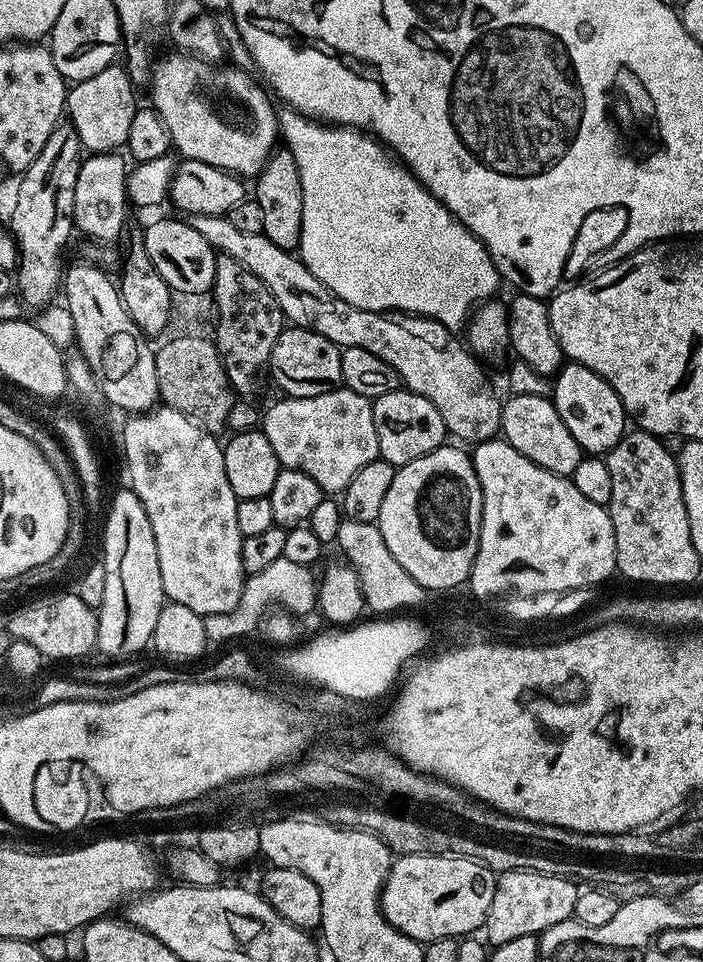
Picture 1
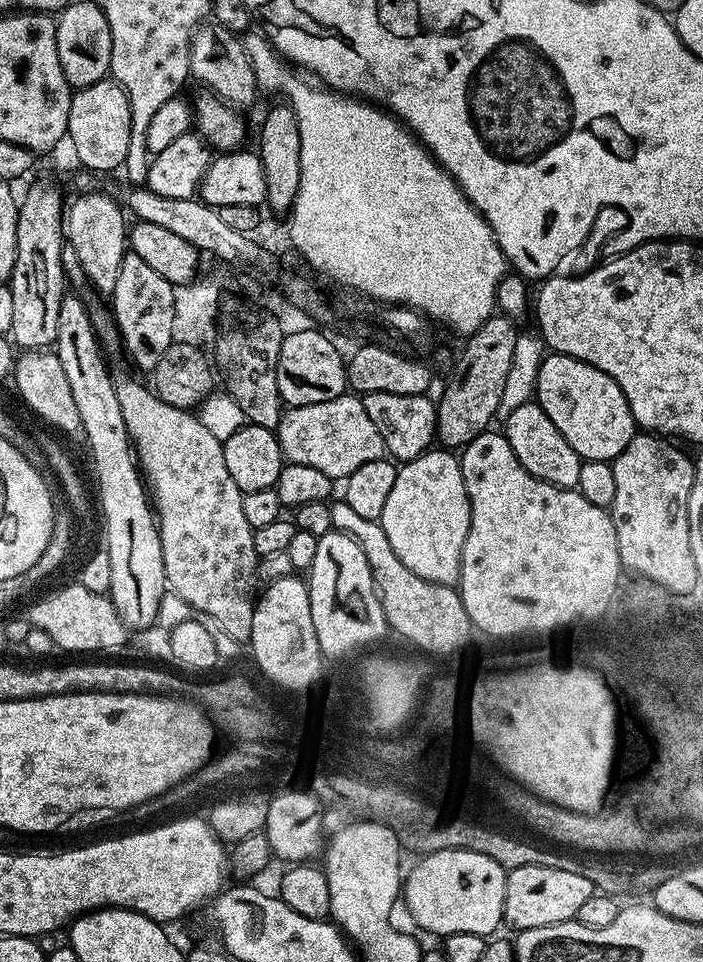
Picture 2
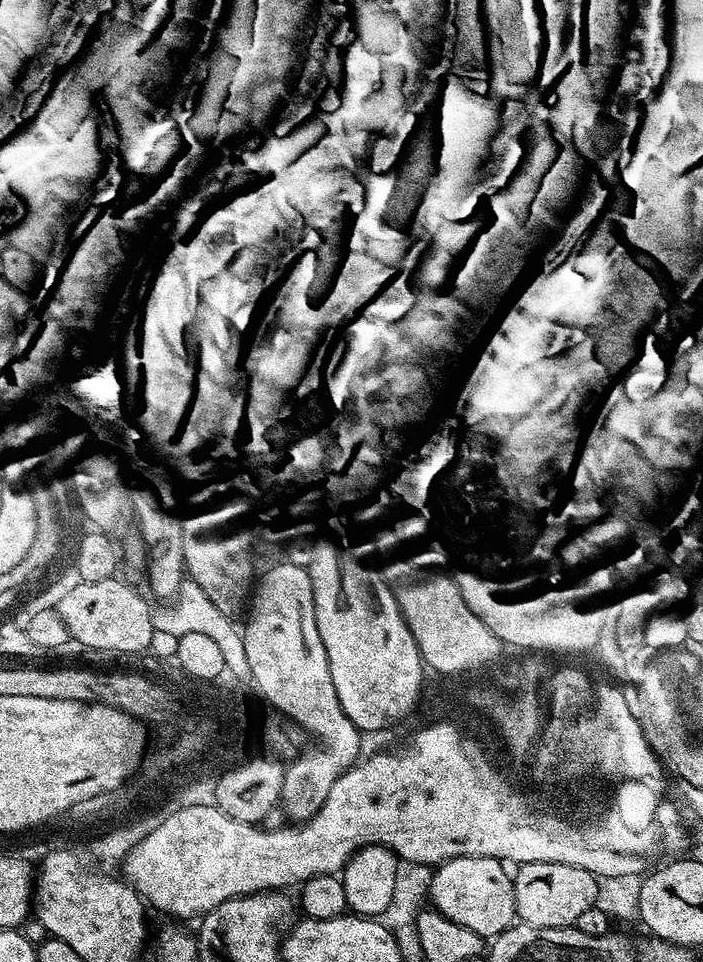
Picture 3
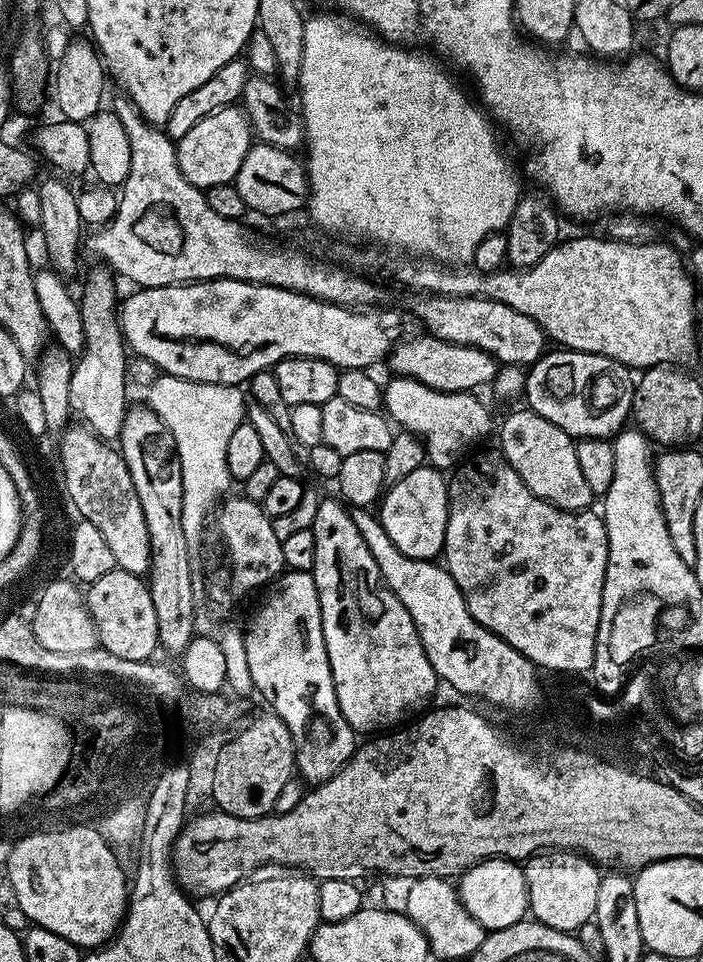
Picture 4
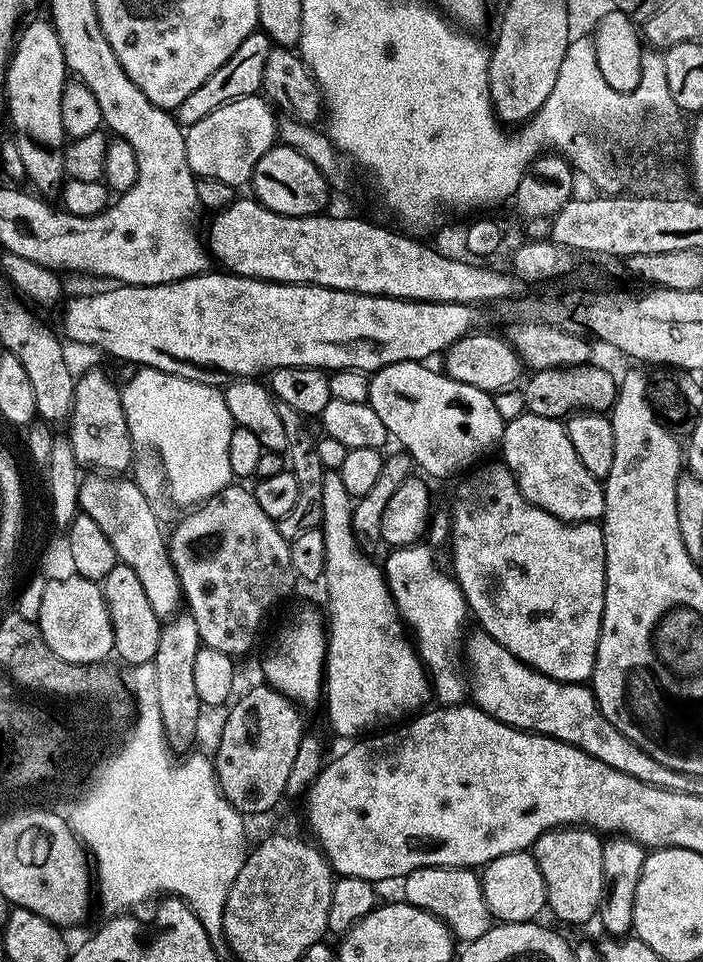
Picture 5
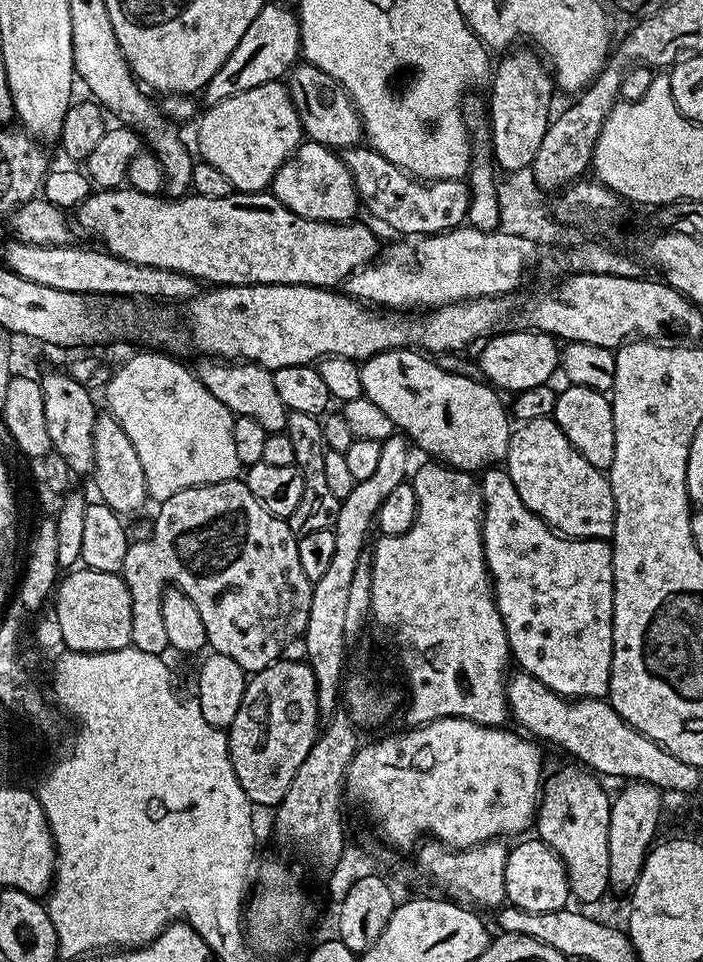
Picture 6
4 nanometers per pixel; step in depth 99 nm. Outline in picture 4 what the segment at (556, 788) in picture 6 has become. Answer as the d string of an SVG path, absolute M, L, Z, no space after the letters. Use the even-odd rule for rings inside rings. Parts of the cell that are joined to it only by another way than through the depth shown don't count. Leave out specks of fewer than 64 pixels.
M545 850L523 861L528 911L531 919L559 932L576 933L587 920L593 919L598 906L601 869L596 861L567 850Z

